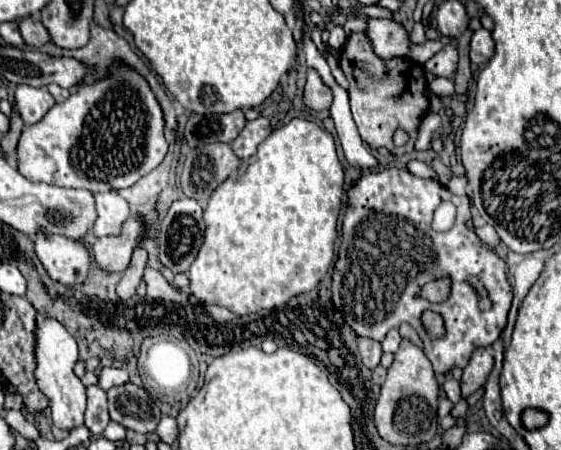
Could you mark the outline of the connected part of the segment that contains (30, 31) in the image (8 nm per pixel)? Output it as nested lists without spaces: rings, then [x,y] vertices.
[[[23,17],[19,21],[19,31],[21,31],[25,45],[29,47],[41,47],[49,41],[47,29],[43,27],[43,23],[37,17]]]

